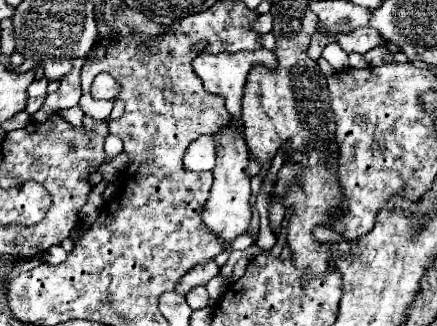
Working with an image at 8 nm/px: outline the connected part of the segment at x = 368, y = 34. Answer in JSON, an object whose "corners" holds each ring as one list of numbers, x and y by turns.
{"corners":[[356,28,348,34,332,34,332,32,324,32,324,34,334,36,336,42,340,44,340,48,346,50,346,52,366,54,368,50,372,50,376,46,384,46,380,34,374,28]]}

